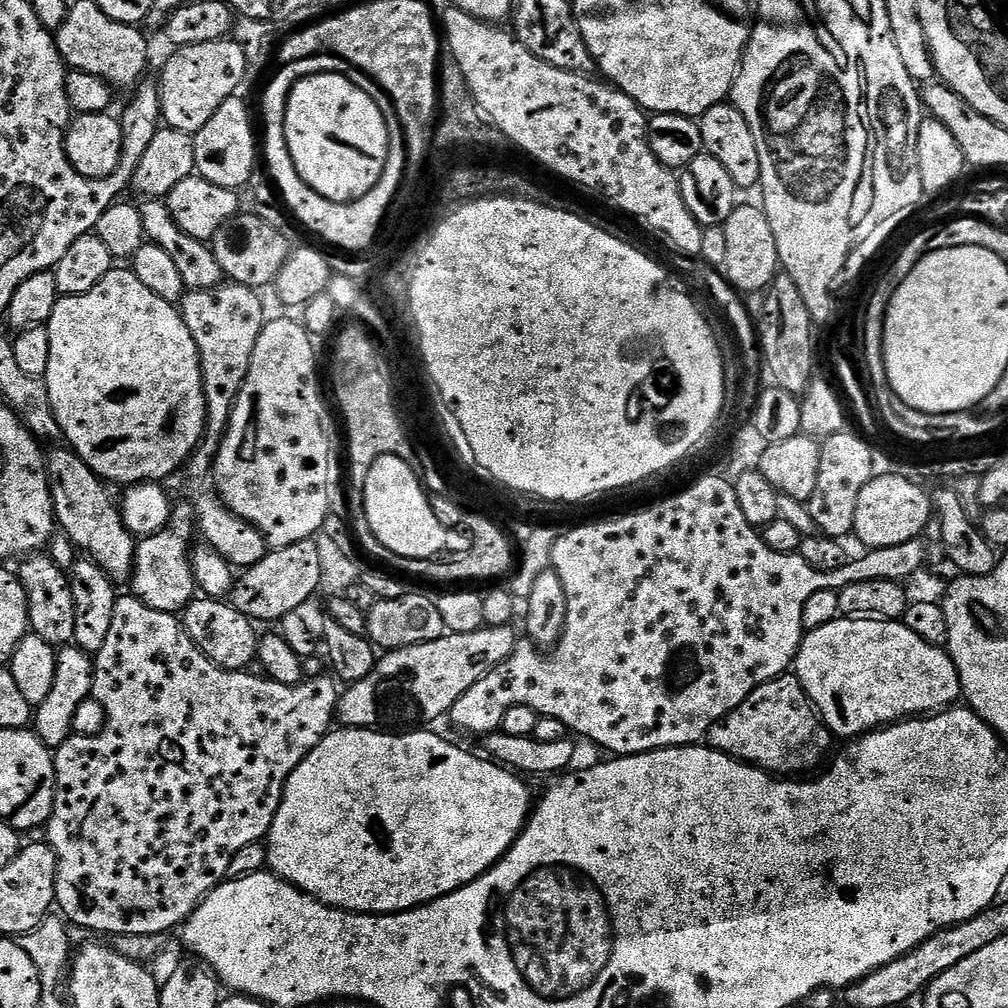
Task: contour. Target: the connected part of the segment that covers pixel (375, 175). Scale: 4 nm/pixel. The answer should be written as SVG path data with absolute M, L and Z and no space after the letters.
M316 72L313 76L302 78L288 95L288 105L282 109L282 116L284 144L306 186L322 194L322 198L339 204L348 204L374 190L388 161L388 127L374 98L370 98L370 94L361 90L347 75L340 72Z

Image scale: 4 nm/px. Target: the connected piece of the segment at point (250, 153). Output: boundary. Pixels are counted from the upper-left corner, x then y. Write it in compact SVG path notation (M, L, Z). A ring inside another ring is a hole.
M237 94L226 98L222 106L194 135L194 158L196 159L195 175L206 178L206 182L214 182L214 186L222 186L239 190L253 183L252 175L256 172L256 156L258 160L258 136L252 129L252 116L248 113L248 104L243 95Z

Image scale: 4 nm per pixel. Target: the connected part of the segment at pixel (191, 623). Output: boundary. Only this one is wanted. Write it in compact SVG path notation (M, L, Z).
M193 598L182 611L182 623L202 654L220 668L231 672L251 669L258 656L260 636L257 625L230 602L220 598Z

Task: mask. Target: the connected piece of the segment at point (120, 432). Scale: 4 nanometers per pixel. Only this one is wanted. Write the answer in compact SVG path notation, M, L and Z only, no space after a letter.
M113 267L112 271L94 286L94 290L86 290L86 294L77 296L61 296L54 306L54 314L50 314L46 325L50 334L50 366L42 378L50 394L50 406L54 410L54 418L60 427L61 437L70 445L71 451L77 452L96 472L101 481L113 480L119 486L134 484L147 484L149 482L164 482L172 471L181 469L188 457L196 451L200 441L203 440L208 427L208 403L200 377L200 355L198 346L194 346L194 338L186 326L180 309L175 304L167 304L158 294L152 293L149 288L127 267Z

